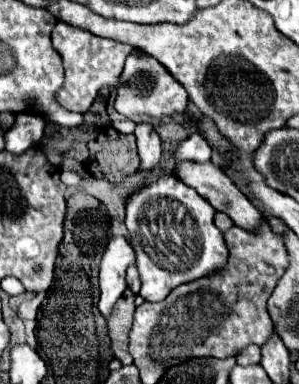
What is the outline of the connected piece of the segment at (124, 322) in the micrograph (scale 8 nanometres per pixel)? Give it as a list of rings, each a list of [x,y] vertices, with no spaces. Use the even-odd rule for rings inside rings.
[[[126,289],[122,293],[122,297],[116,301],[112,315],[108,317],[108,335],[112,339],[112,351],[114,357],[122,363],[122,365],[130,365],[132,357],[128,353],[128,333],[132,327],[132,317],[134,317],[134,293],[130,289]]]

